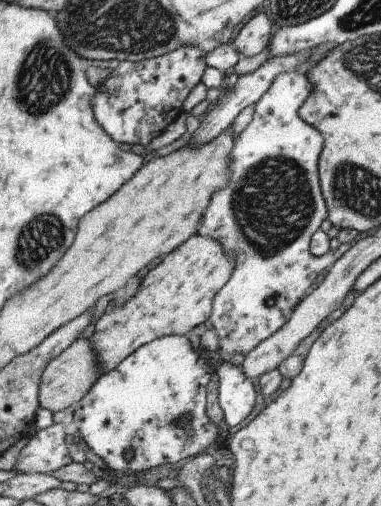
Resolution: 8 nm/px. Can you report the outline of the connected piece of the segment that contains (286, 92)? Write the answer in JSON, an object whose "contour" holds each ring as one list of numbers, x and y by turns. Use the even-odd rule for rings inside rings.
{"contour":[[291,69,282,73,277,73,265,89,265,92,259,97,254,107,254,112,251,121,243,128,239,135,236,136,233,148,230,150,230,180,229,184,222,189,215,191,209,200,209,204,203,217,199,223,197,234,203,237,215,239,222,244,222,248,234,259,234,270,230,274,230,278,221,289,214,300,214,308,210,314,211,326,215,329,218,336,218,351,225,357,233,353,241,353,246,355,251,349,254,349,262,340,271,336,284,322,290,317,293,309,298,305,298,302,316,286,315,280,317,276,322,274,323,268,330,267,340,255,339,252,327,252,324,255,316,257,309,252,308,246,312,233,320,228,323,222,326,222,326,204,324,203,320,186,317,184,317,156,321,152,321,136,319,132,312,126,303,122,298,116,298,108,303,104,305,97,310,93,310,82,307,80,306,74,299,74]]}

